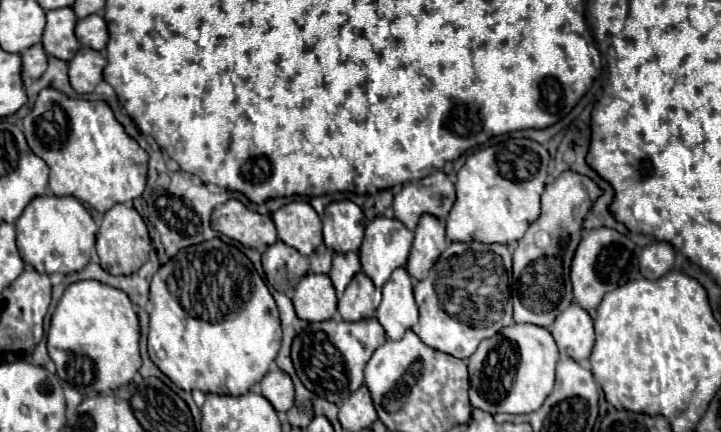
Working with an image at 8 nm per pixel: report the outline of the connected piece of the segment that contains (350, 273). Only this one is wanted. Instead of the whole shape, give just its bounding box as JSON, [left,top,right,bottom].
[328,253,360,295]

